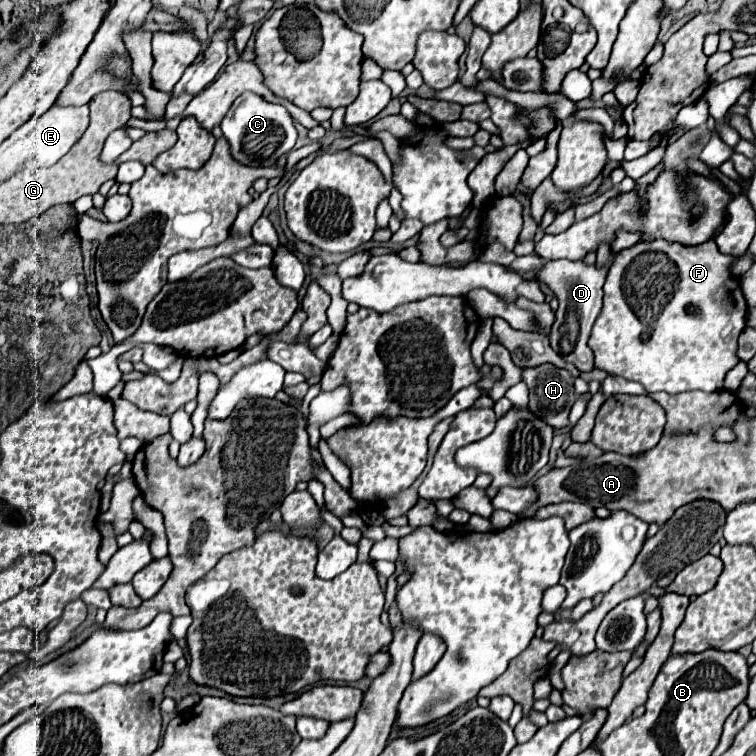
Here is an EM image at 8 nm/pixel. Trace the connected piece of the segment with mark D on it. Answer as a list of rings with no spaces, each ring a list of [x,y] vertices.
[[[554,260],[554,262],[544,262],[540,270],[522,274],[522,278],[526,280],[538,280],[540,284],[546,284],[556,294],[560,306],[550,330],[550,346],[566,362],[572,362],[580,372],[594,370],[594,354],[588,346],[588,338],[590,338],[590,328],[602,308],[602,286],[606,280],[606,272],[608,272],[608,264],[598,266],[598,264],[586,264],[584,260],[576,260],[576,262]]]

